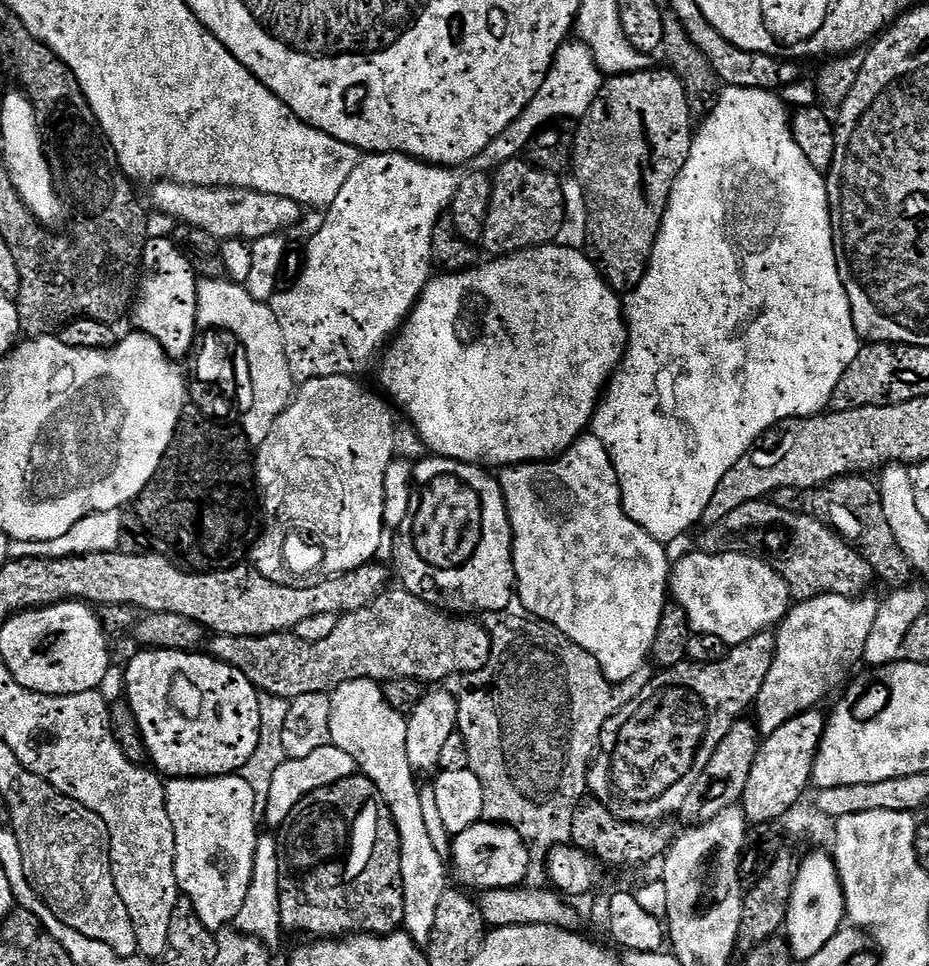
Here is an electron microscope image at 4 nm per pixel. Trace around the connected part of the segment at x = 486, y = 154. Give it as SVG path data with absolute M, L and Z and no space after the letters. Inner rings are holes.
M579 42L564 43L552 59L552 66L544 75L544 81L535 99L528 103L522 114L518 114L518 118L514 118L514 122L510 122L510 126L506 126L506 130L502 130L498 138L494 138L494 142L490 142L490 146L486 146L486 150L482 150L482 154L473 158L471 171L491 173L506 162L519 157L527 149L532 137L545 126L556 122L559 116L564 120L573 119L572 121L583 116L590 97L597 96L601 87L602 73L596 67L588 49ZM504 144L508 144L508 152L504 152Z

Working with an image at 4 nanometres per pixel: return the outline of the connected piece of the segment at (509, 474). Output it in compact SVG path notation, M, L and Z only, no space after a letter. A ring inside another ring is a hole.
M585 434L575 440L561 456L534 464L514 464L499 469L498 483L500 492L504 495L503 507L506 509L508 525L512 527L512 574L518 600L524 603L523 611L543 623L553 624L566 639L582 646L582 650L586 650L586 654L590 654L598 662L609 684L631 681L631 676L643 666L644 660L646 664L649 659L654 634L658 632L658 622L664 617L666 601L670 596L670 559L664 553L665 545L661 541L646 534L646 530L639 528L624 514L624 508L620 505L620 488L616 485L616 472L612 469L608 451L602 446L602 442L598 442L596 436Z

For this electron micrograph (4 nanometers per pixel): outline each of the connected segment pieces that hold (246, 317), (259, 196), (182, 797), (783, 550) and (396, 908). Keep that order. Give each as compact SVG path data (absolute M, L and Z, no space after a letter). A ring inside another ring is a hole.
M227 278L201 279L196 286L196 323L201 329L208 328L204 330L219 330L235 338L244 347L246 362L250 368L252 404L242 417L242 435L252 446L266 442L266 434L274 430L274 422L278 422L294 395L292 371L290 364L286 362L278 318L274 318L267 303L250 298L245 285L233 284Z
M160 182L155 185L152 192L152 204L164 216L173 216L180 220L181 225L206 230L214 239L221 242L226 240L242 240L251 242L261 240L267 236L278 236L287 233L287 228L292 228L300 220L301 205L296 204L290 198L282 198L274 194L262 194L261 192L250 192L245 188L199 188L189 184L173 184L171 182Z
M240 774L172 778L164 789L174 834L176 887L188 895L185 897L194 915L210 930L227 929L246 902L246 890L250 890L258 839L255 792Z
M772 502L747 503L732 512L726 522L728 526L748 528L748 550L776 573L789 597L799 603L824 594L853 598L861 593L864 580L872 578L874 573L860 552L845 543L823 521L811 515L796 518L792 511L775 508Z
M357 774L334 782L325 788L314 790L306 798L302 798L302 802L298 802L298 806L294 806L294 810L290 810L290 814L286 818L286 822L281 824L276 836L276 847L280 854L280 926L285 933L288 932L305 932L308 938L343 938L349 934L367 934L369 936L387 936L389 932L397 931L404 922L404 891L402 890L402 874L400 873L400 839L396 833L396 827L392 821L392 815L388 807L384 805L384 800L378 793L374 782L370 782L370 778L366 778L363 774Z

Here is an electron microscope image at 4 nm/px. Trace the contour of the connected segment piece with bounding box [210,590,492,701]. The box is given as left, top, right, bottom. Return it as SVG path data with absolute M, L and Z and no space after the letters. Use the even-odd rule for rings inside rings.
M385 590L381 592L371 604L367 604L362 610L343 613L343 615L337 619L332 633L327 638L322 638L322 642L314 642L311 644L305 640L299 640L291 631L275 632L269 636L213 635L210 640L210 655L212 655L215 660L220 660L223 664L229 664L231 668L236 668L242 674L246 674L246 678L259 691L269 692L272 695L282 697L282 699L293 701L297 696L301 696L302 694L314 694L315 692L331 693L332 689L337 688L339 684L345 684L351 680L374 680L377 682L386 680L419 680L421 682L429 682L428 680L444 680L447 676L460 678L467 673L477 672L482 666L486 666L486 662L490 656L490 650L492 649L492 637L489 636L487 627L485 627L483 623L475 624L472 620L475 619L461 618L459 615L449 614L447 611L433 608L431 604L427 604L426 601L418 599L417 596L409 592L403 590L397 590L397 592Z

